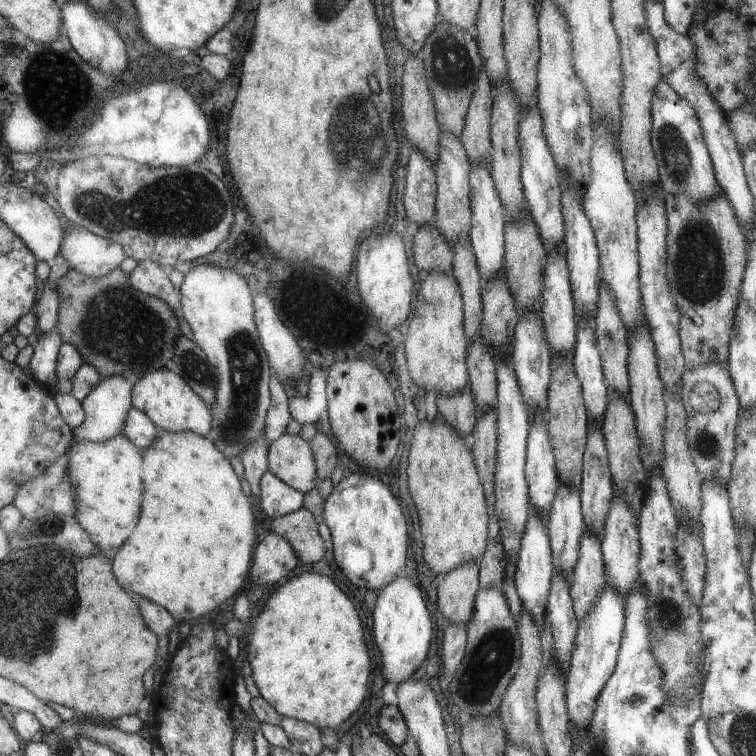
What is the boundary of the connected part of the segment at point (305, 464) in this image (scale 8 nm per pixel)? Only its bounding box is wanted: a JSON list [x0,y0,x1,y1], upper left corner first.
[266,433,318,493]

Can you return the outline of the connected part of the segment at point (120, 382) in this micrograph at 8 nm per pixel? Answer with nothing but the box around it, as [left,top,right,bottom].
[70,375,133,446]

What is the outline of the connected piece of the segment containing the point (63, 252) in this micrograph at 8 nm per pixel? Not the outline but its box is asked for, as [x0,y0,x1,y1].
[58,225,126,277]

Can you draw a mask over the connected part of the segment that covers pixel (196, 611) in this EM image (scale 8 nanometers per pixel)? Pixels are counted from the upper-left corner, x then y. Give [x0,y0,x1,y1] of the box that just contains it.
[112,429,255,623]

